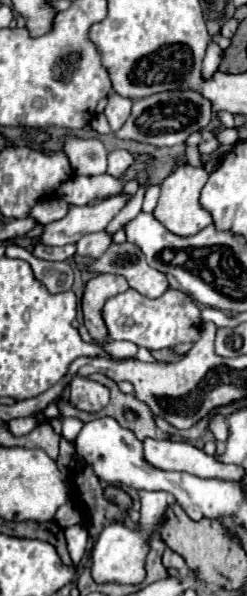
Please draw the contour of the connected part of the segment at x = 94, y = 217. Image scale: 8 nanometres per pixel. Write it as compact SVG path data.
M120 194L118 198L106 198L106 202L98 202L94 206L70 208L66 218L46 224L36 242L44 246L76 244L86 234L102 232L108 222L126 206L126 202L128 196Z

